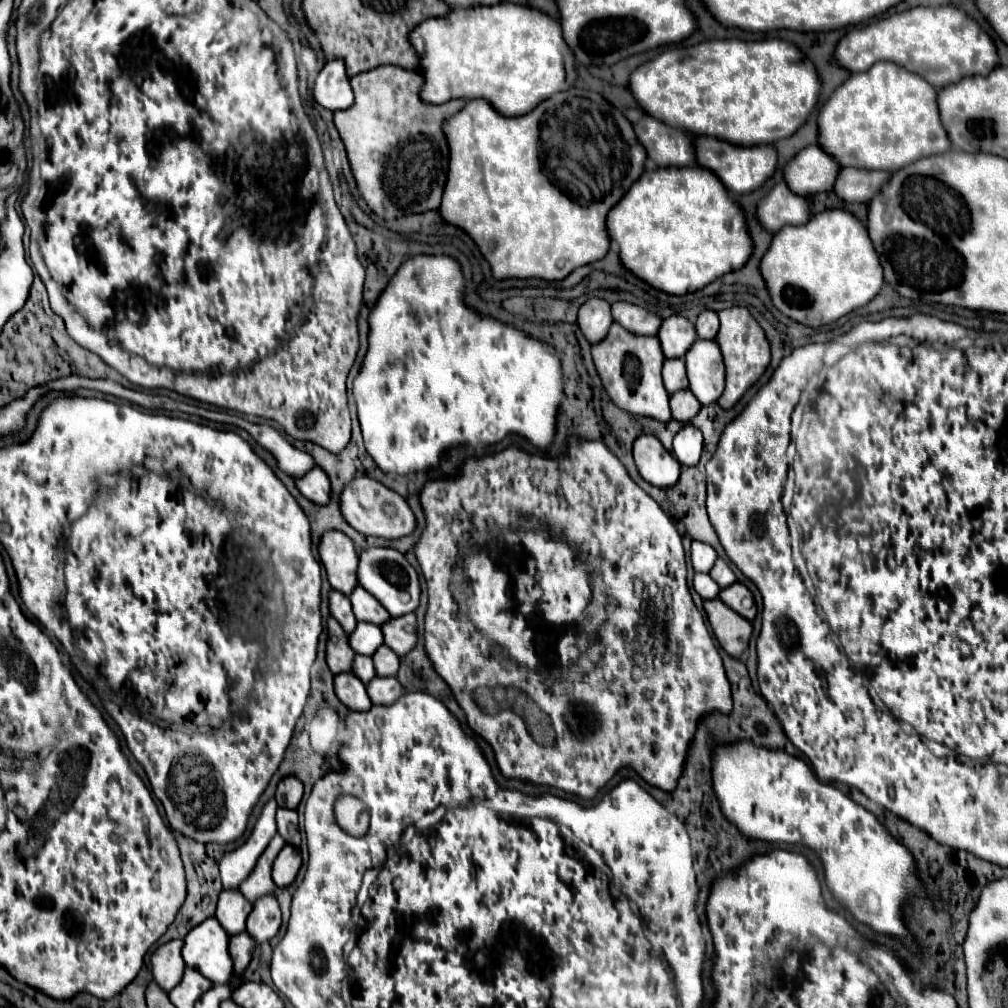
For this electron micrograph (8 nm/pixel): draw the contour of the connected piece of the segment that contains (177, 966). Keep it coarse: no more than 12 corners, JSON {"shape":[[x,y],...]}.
{"shape":[[183,941],[161,945],[151,957],[151,973],[163,991],[183,977]]}

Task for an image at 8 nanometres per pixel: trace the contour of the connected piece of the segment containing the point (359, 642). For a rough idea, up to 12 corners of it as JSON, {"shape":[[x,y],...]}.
{"shape":[[357,623],[349,635],[355,653],[373,655],[383,645],[377,625]]}

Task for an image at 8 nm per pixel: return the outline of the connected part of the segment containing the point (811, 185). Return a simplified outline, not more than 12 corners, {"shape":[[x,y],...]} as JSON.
{"shape":[[821,147],[799,151],[785,185],[801,197],[831,191],[839,165]]}

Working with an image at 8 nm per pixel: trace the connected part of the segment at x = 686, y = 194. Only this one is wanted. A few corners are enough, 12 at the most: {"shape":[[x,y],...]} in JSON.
{"shape":[[703,167],[645,171],[609,211],[621,265],[693,293],[753,249]]}

